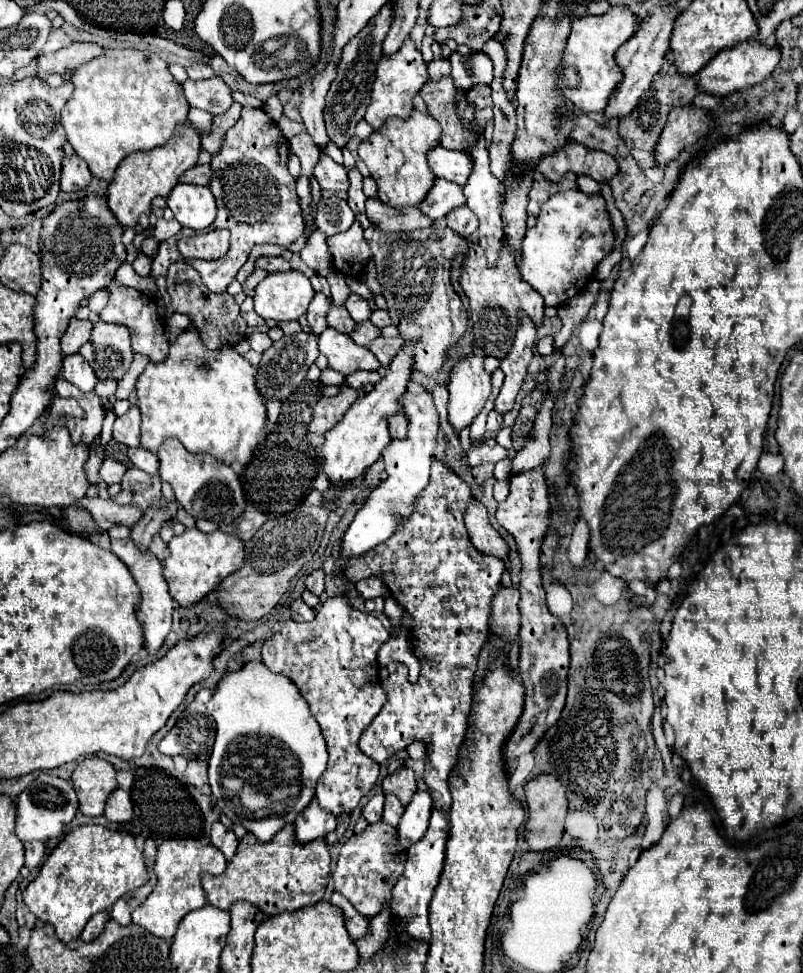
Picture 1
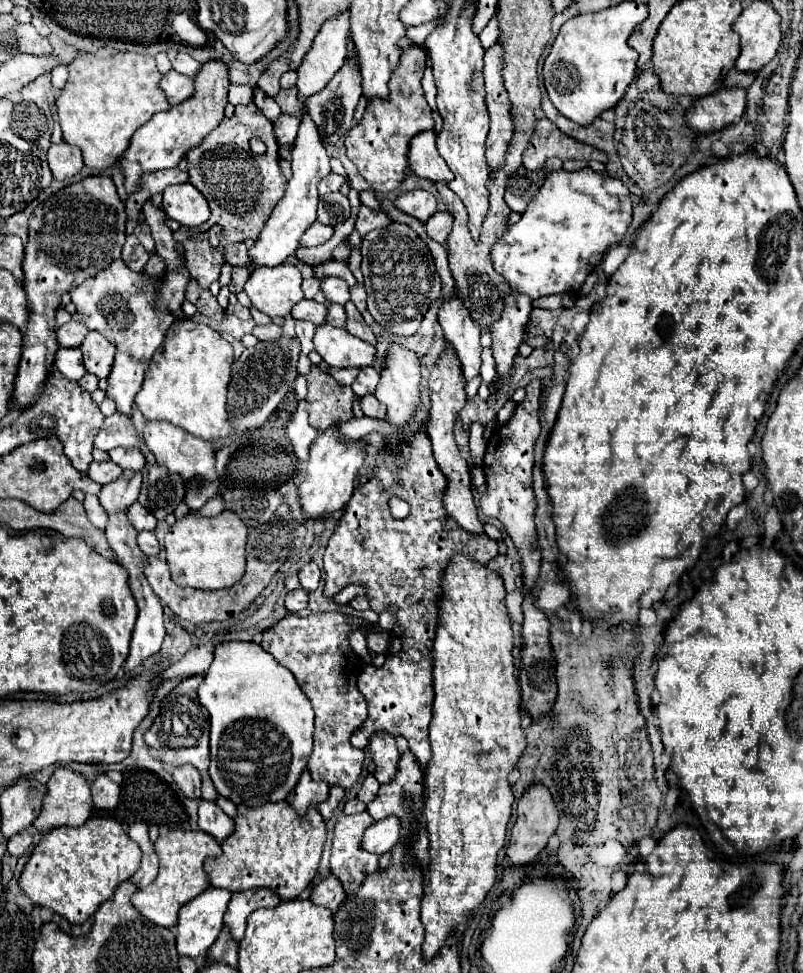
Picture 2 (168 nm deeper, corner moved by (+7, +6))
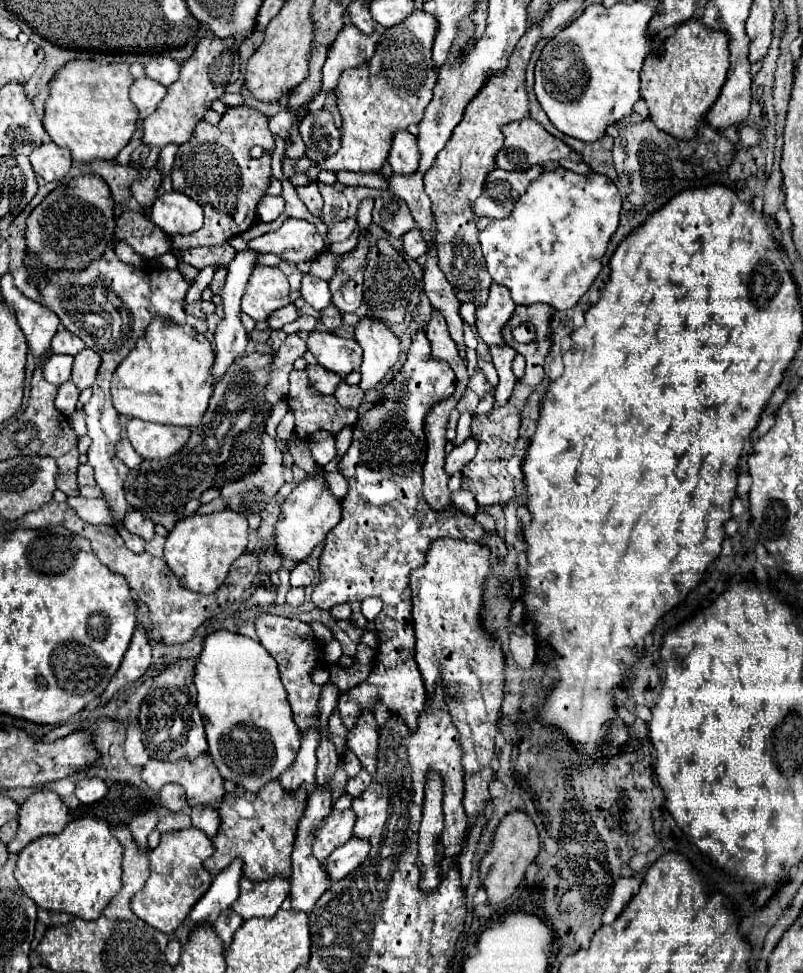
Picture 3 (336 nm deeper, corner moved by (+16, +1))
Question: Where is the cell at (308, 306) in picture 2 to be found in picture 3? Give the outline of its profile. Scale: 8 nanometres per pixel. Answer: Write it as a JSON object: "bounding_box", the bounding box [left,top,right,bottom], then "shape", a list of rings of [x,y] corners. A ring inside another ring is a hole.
{"bounding_box":[268,304,298,330],"shape":[[[288,304],[288,306],[284,306],[284,308],[276,310],[276,312],[272,312],[272,314],[268,316],[268,324],[270,324],[272,330],[280,330],[284,324],[294,322],[296,318],[298,318],[296,306],[294,306],[294,304]]]}

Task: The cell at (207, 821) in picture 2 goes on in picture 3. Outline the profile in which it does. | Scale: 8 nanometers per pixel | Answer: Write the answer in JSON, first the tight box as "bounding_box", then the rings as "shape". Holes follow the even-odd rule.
{"bounding_box":[192,806,220,838],"shape":[[[196,806],[192,808],[192,826],[196,826],[198,830],[202,830],[208,838],[214,838],[220,826],[220,818],[218,812],[212,810],[210,806]]]}

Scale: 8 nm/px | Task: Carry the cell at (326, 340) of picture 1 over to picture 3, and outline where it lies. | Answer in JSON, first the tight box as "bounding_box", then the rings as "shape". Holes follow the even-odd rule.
{"bounding_box":[308,332,362,376],"shape":[[[310,332],[308,350],[314,354],[320,366],[342,376],[358,370],[362,362],[360,344],[356,340],[348,340],[332,332]]]}

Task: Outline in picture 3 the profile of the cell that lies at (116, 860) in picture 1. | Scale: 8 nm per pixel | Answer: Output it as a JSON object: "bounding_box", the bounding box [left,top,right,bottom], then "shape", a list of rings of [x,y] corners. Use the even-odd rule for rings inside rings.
{"bounding_box":[16,818,124,920],"shape":[[[76,818],[54,836],[42,836],[20,850],[16,880],[20,890],[50,912],[66,912],[82,920],[96,920],[122,882],[124,848],[100,818]]]}

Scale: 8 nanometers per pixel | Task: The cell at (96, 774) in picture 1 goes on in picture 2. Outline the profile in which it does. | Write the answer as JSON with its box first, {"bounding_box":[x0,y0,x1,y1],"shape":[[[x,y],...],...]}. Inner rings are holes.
{"bounding_box":[33,767,93,831],"shape":[[[59,767],[53,771],[49,783],[49,795],[43,801],[43,811],[33,823],[37,831],[49,831],[61,825],[83,825],[93,811],[91,787],[85,775]]]}

